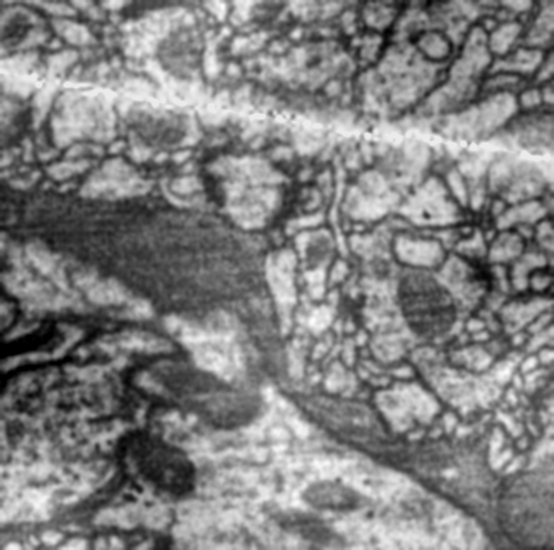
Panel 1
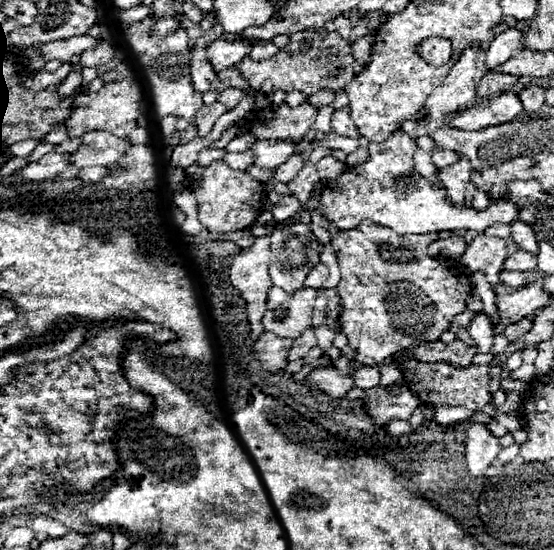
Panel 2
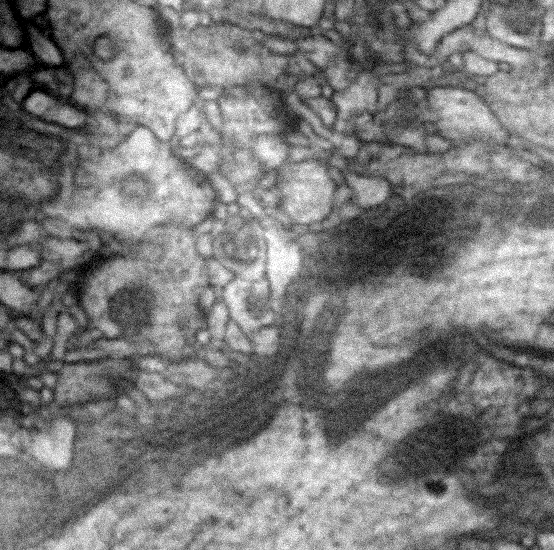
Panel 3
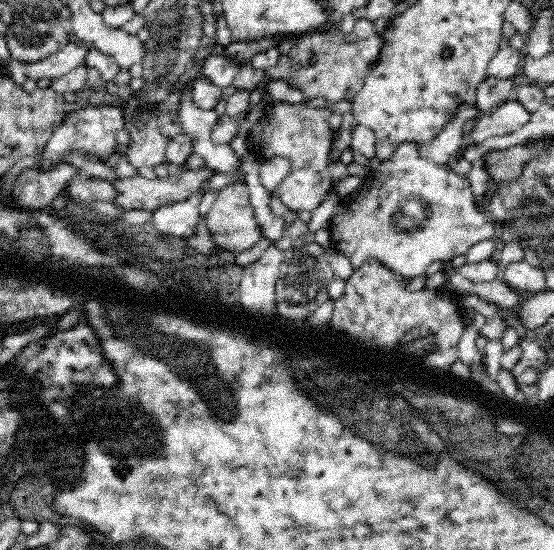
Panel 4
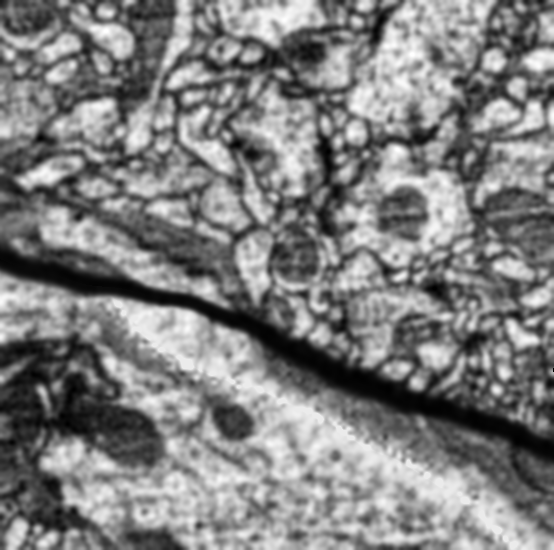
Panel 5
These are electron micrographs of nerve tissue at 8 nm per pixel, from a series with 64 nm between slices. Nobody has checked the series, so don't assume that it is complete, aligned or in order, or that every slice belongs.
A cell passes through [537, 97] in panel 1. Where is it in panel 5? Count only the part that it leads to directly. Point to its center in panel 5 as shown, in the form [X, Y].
[516, 87]

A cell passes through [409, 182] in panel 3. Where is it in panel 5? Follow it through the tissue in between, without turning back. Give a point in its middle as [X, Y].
[180, 173]

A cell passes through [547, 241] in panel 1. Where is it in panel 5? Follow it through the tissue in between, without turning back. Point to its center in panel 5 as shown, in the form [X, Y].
[491, 250]

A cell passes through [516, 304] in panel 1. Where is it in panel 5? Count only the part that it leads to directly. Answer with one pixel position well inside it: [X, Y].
[539, 298]

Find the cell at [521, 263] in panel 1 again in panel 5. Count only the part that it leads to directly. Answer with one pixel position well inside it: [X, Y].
[508, 266]

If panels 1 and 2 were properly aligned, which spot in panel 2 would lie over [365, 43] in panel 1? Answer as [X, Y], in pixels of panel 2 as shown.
[357, 50]

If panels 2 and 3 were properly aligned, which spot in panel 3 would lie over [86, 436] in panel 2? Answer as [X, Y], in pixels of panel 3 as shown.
[484, 441]

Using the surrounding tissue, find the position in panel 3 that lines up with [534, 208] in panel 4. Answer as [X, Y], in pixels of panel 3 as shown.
[13, 190]

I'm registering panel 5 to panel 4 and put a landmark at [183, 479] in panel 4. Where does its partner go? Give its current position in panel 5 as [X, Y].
[194, 481]

